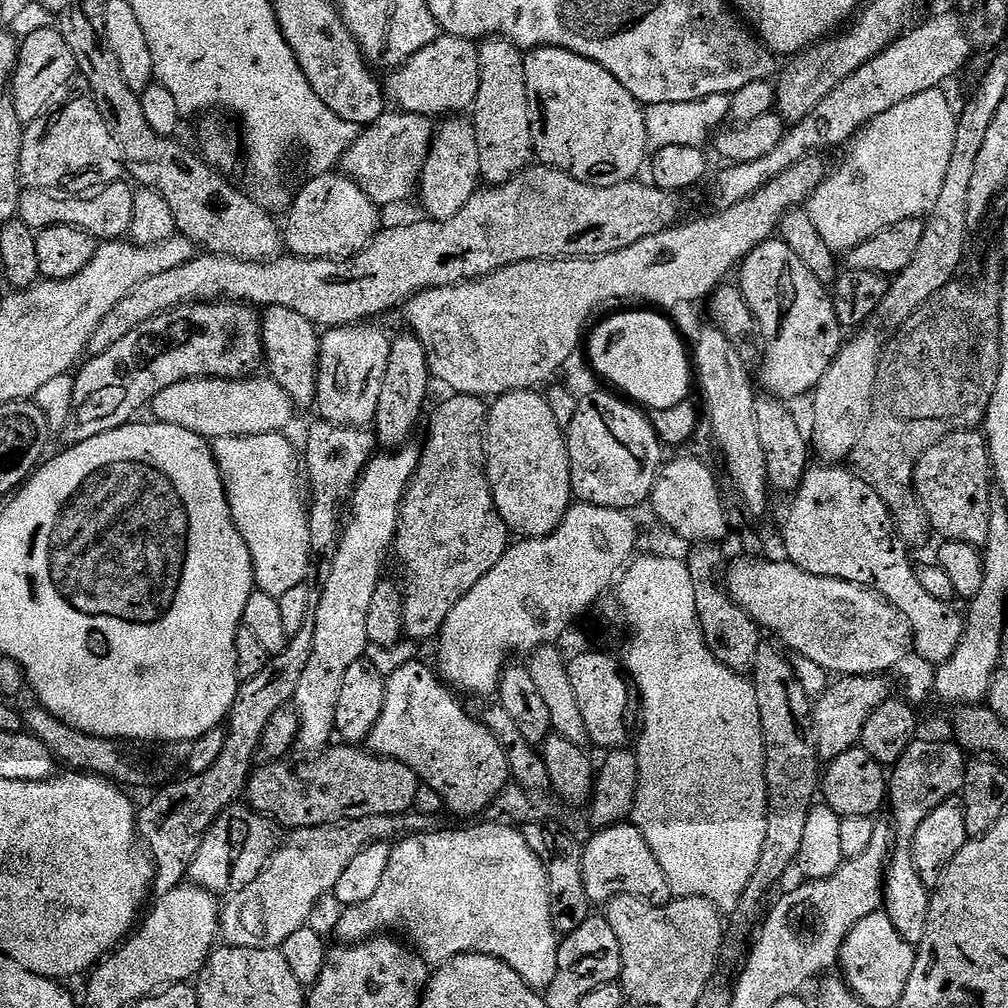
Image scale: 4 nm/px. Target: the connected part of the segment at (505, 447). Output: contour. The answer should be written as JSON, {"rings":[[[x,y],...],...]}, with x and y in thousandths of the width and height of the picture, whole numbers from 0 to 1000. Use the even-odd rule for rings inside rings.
{"rings":[[[535,388],[507,389],[487,398],[482,463],[492,504],[505,525],[517,528],[517,533],[545,532],[569,499],[562,429]]]}

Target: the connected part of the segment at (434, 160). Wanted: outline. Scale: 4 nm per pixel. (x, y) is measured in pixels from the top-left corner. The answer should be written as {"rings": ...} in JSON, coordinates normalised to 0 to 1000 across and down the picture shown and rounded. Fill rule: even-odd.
{"rings":[[[444,117],[438,123],[440,124],[432,128],[429,147],[425,151],[415,184],[415,195],[421,201],[420,213],[434,220],[450,216],[450,212],[454,212],[454,208],[466,200],[478,183],[471,127],[460,117]]]}

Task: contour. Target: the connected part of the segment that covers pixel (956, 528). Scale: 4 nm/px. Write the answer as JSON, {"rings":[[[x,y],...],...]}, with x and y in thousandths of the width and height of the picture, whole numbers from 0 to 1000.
{"rings":[[[972,427],[947,429],[919,446],[909,460],[909,492],[925,519],[926,529],[937,536],[974,542],[982,530],[982,502],[986,495],[984,454]]]}

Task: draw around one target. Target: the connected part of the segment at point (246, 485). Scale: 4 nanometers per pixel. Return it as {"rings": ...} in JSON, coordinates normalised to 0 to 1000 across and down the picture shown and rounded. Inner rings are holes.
{"rings":[[[282,429],[221,433],[208,440],[226,488],[234,525],[250,551],[253,582],[275,593],[284,589],[284,585],[292,585],[292,581],[303,578],[307,574],[306,563],[312,559],[306,504],[303,493],[302,496],[298,493],[300,456],[295,441],[293,444],[284,434]]]}

